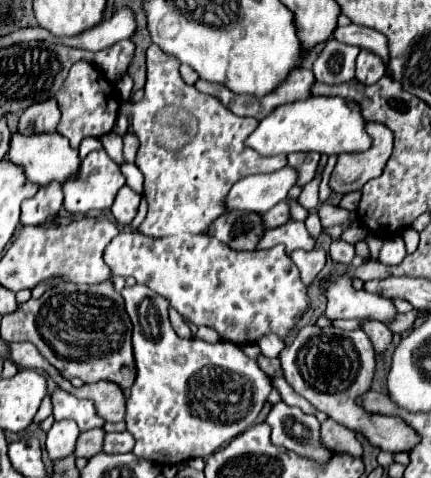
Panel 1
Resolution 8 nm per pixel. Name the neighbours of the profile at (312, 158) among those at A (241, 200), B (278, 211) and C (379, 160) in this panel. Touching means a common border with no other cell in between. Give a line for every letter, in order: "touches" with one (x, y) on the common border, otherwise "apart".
A: touches (296, 170)
B: apart
C: apart

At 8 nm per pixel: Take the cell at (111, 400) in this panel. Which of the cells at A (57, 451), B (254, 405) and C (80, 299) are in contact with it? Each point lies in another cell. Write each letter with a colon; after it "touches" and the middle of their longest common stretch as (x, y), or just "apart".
A: apart
B: touches (126, 408)
C: touches (107, 380)

